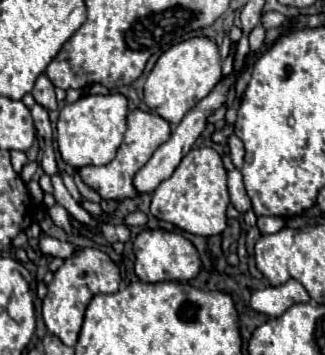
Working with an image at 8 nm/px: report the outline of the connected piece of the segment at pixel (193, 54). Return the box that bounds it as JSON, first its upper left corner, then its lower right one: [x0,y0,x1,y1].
[144,38,222,124]

